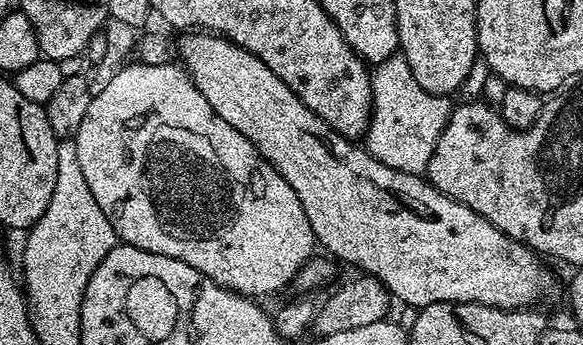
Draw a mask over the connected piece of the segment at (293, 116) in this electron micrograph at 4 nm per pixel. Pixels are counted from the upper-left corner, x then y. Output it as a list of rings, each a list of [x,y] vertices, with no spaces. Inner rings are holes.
[[[186,32],[179,38],[176,42],[176,54],[179,59],[182,57],[181,69],[186,71],[186,75],[194,83],[194,87],[204,96],[204,100],[208,100],[208,104],[214,109],[216,116],[220,116],[220,120],[232,124],[232,128],[236,128],[236,132],[243,134],[260,151],[262,157],[274,167],[274,171],[290,185],[292,192],[296,192],[296,200],[300,200],[300,208],[304,208],[304,216],[308,216],[308,224],[314,233],[315,243],[321,249],[323,246],[327,250],[323,250],[327,255],[333,256],[339,263],[342,261],[347,262],[350,266],[355,266],[358,269],[355,271],[376,279],[390,291],[397,301],[399,298],[400,301],[414,306],[413,308],[421,308],[437,302],[475,302],[481,306],[491,306],[501,310],[524,310],[539,305],[538,297],[541,296],[542,289],[546,286],[546,270],[542,267],[543,259],[530,247],[524,245],[523,242],[518,242],[515,238],[510,238],[504,232],[500,232],[500,228],[496,228],[488,220],[484,220],[484,216],[472,212],[472,208],[435,190],[425,177],[388,168],[388,164],[380,164],[380,160],[371,156],[369,150],[343,137],[342,134],[337,134],[324,120],[320,120],[320,116],[316,116],[316,112],[312,112],[312,108],[308,108],[296,97],[292,88],[288,88],[288,84],[284,84],[284,80],[280,80],[280,76],[276,76],[276,72],[272,72],[272,68],[268,68],[268,64],[264,64],[264,60],[260,60],[252,52],[240,48],[235,42],[223,38],[221,34]]]

